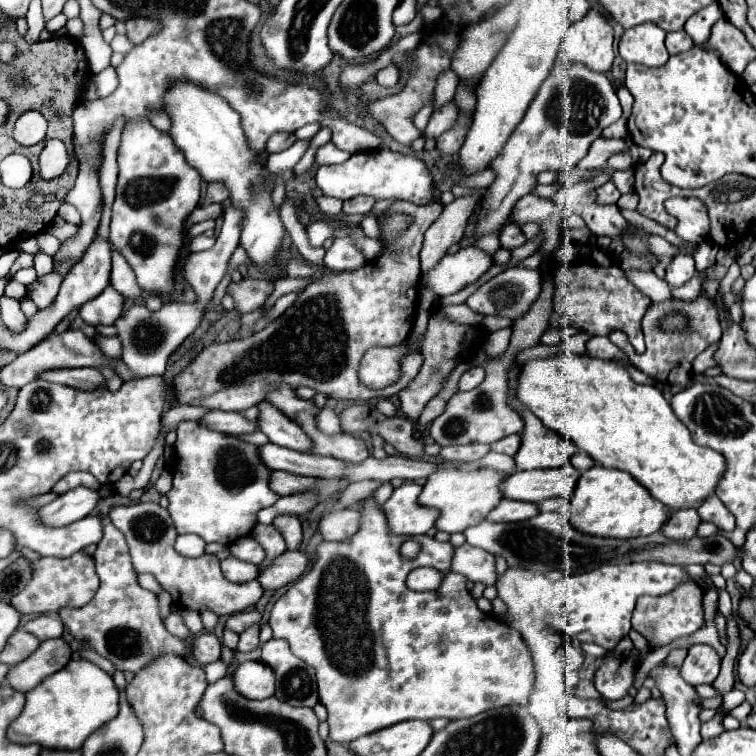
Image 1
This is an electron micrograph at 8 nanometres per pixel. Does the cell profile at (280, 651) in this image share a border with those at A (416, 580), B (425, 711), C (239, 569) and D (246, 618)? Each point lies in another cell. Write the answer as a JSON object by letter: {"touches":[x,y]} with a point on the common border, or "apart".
{"A":"apart","B":{"touches":[303,661]},"C":"apart","D":"apart"}

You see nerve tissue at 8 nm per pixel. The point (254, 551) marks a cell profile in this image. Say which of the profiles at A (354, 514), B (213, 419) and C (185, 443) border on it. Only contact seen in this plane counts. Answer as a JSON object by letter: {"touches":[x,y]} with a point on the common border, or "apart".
{"A":"apart","B":"apart","C":{"touches":[239,538]}}

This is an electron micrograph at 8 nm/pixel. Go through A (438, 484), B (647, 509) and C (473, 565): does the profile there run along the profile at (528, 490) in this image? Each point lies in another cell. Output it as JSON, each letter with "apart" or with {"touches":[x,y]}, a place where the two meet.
{"A":{"touches":[500,487]},"B":{"touches":[575,484]},"C":"apart"}

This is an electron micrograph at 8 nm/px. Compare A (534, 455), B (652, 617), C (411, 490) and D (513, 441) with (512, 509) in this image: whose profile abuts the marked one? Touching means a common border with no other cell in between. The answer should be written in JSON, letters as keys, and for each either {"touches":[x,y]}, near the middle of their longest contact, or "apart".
{"A":"apart","B":"apart","C":"apart","D":"apart"}

